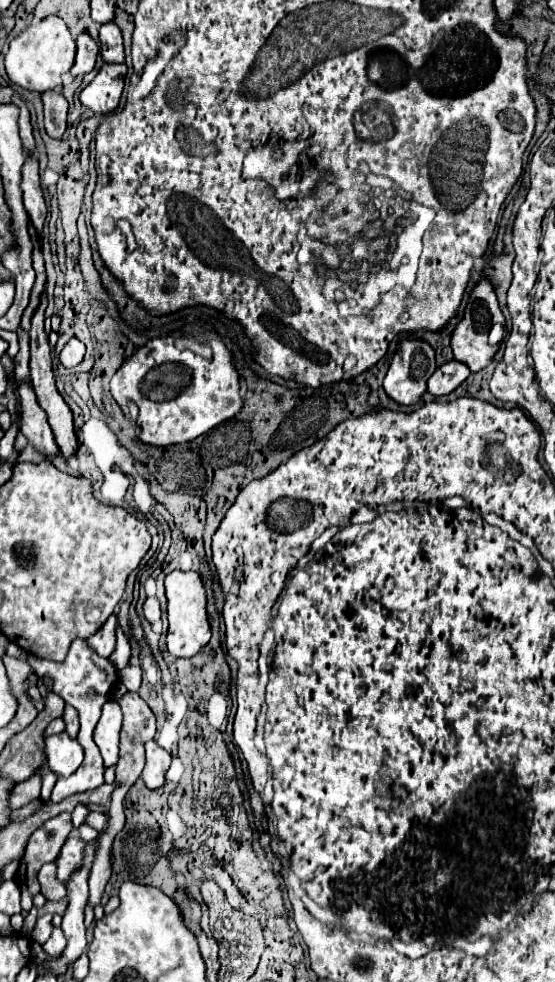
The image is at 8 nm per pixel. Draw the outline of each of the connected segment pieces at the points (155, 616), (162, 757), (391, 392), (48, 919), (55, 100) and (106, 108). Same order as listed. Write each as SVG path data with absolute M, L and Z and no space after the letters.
M148 597L146 599L146 603L144 603L144 615L146 615L146 619L150 623L154 623L154 621L160 619L160 603L158 603L156 597Z
M156 741L146 743L146 765L142 771L142 779L148 789L160 789L164 785L164 775L170 767L172 755L156 745Z
M404 339L384 377L386 395L398 405L414 405L426 391L426 381L436 371L434 349L418 339Z
M46 913L46 915L38 917L38 921L34 925L34 931L32 931L32 939L42 945L44 939L50 937L50 933L52 933L52 915Z
M48 91L48 93L42 93L42 103L46 133L54 139L60 139L66 131L68 101L62 93Z
M106 63L94 77L94 81L80 91L80 103L94 113L110 113L118 107L124 89L126 65Z

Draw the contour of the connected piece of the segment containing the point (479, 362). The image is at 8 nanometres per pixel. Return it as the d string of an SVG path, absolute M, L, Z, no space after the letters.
M482 279L474 291L470 293L468 297L468 305L466 305L466 311L464 311L464 317L458 321L456 325L456 331L452 335L452 351L454 351L454 359L464 363L472 373L478 373L482 371L490 361L492 357L496 355L498 347L492 347L488 345L488 331L492 325L504 325L504 315L498 307L498 301L496 301L496 293L494 293L494 287L488 279Z

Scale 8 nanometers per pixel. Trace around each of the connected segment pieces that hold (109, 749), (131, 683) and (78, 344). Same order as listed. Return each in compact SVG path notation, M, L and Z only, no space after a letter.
M108 701L102 707L102 717L94 729L94 741L102 753L104 767L114 767L118 763L118 735L120 735L122 711L116 701Z
M128 665L126 669L120 671L120 681L126 685L129 692L139 691L140 677L142 677L142 669L138 665Z
M74 337L74 339L70 339L70 341L62 347L58 359L60 359L60 363L62 363L64 367L74 367L74 365L78 365L78 363L82 361L82 357L84 357L84 343Z

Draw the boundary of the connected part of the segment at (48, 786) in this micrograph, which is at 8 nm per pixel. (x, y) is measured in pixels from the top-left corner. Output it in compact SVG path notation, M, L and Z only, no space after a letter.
M45 769L42 776L42 788L41 788L41 799L49 800L52 789L57 781L57 775L49 769Z

